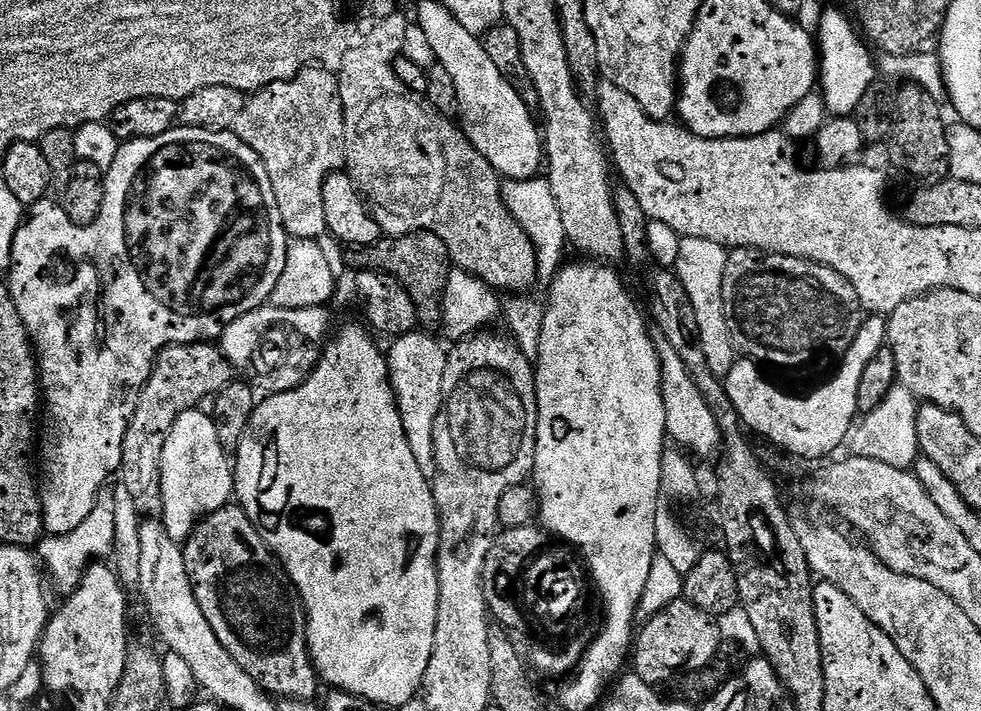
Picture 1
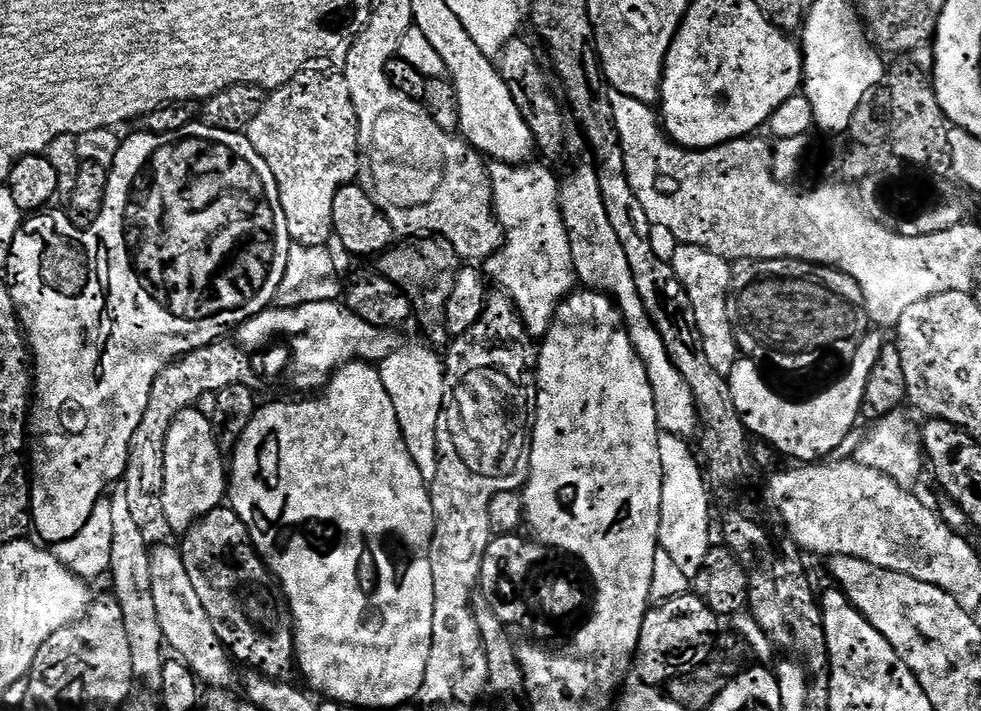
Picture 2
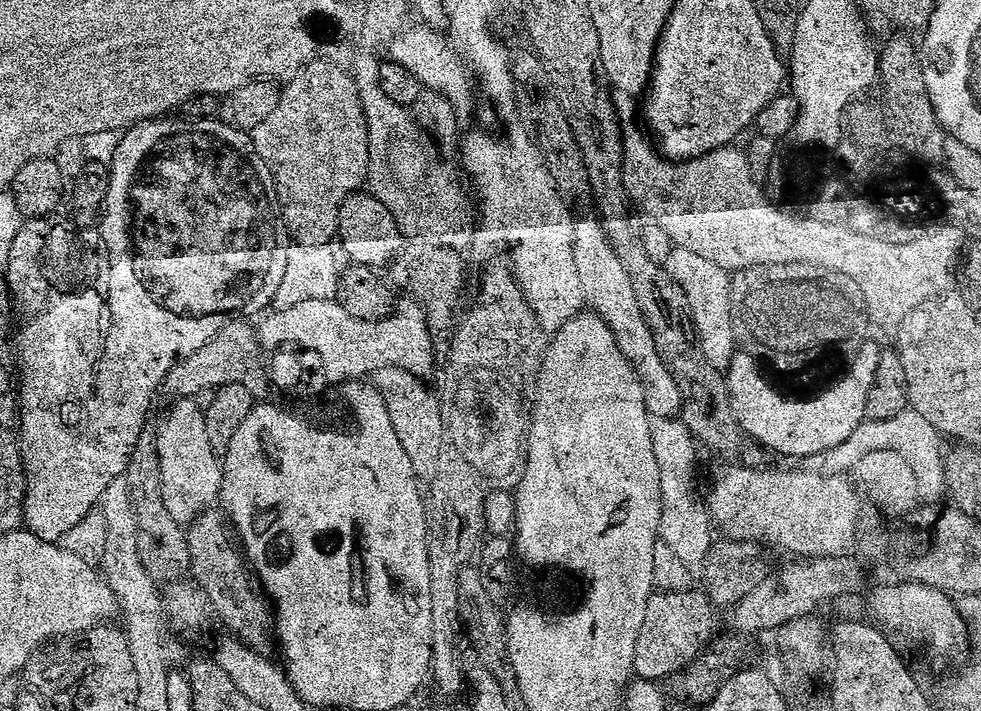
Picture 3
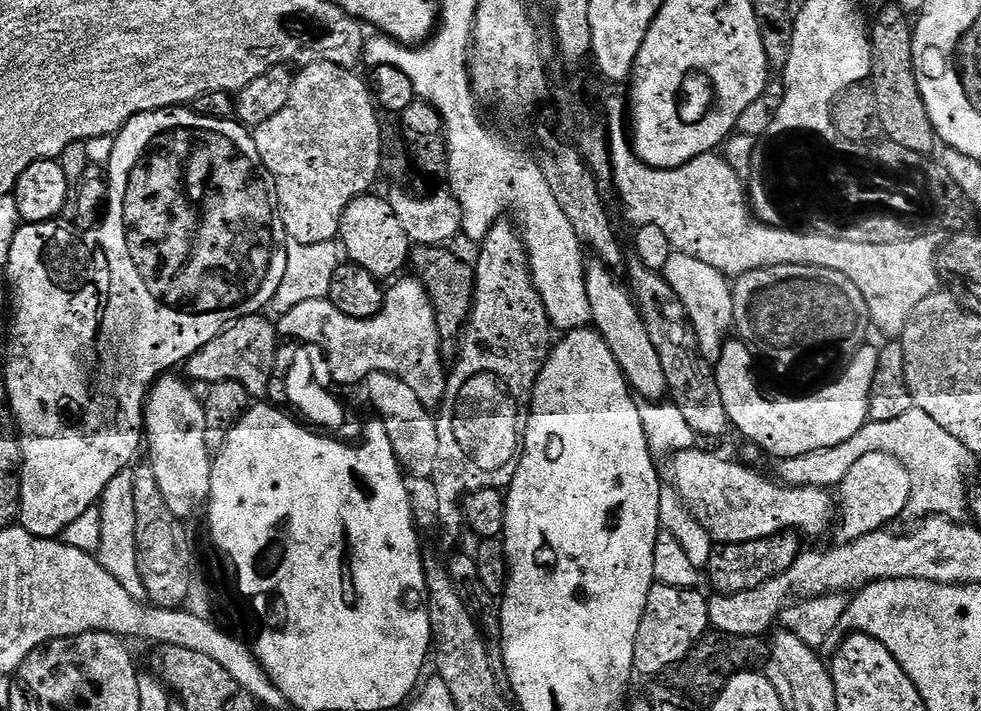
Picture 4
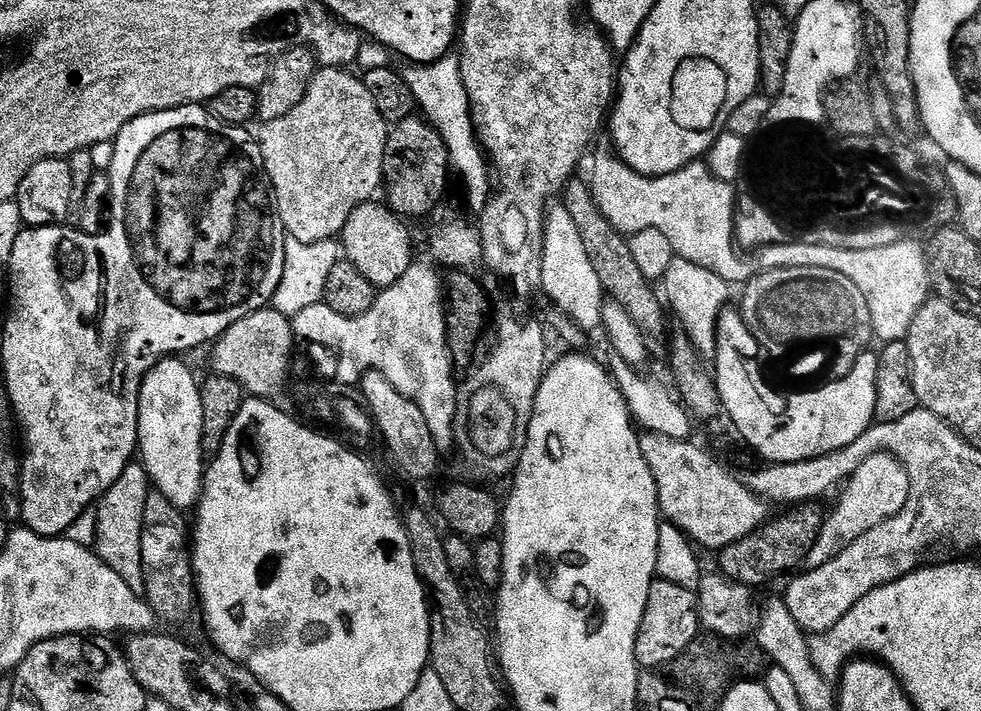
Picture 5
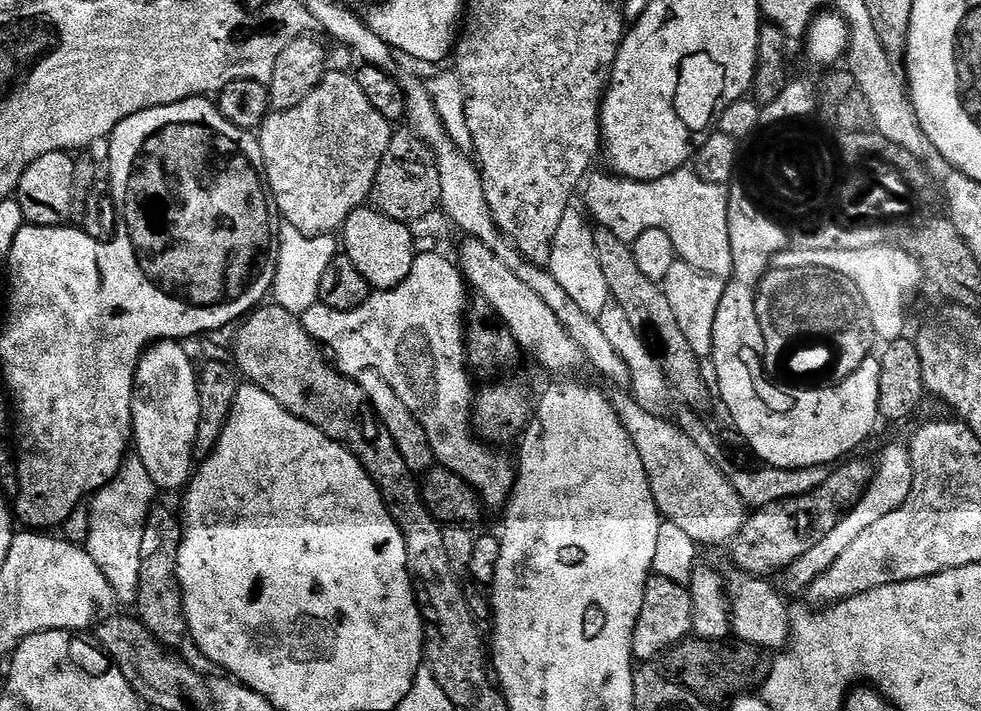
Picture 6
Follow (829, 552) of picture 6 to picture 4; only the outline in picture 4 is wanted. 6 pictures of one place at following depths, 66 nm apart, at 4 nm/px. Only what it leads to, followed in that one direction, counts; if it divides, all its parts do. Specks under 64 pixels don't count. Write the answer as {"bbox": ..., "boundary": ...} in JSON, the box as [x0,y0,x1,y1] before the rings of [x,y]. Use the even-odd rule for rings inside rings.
{"bbox":[834,452,910,545],"boundary":[[[866,452],[855,459],[854,466],[838,487],[838,515],[834,520],[837,545],[852,544],[866,534],[887,529],[891,520],[907,513],[910,502],[910,474],[898,458],[881,452]]]}

